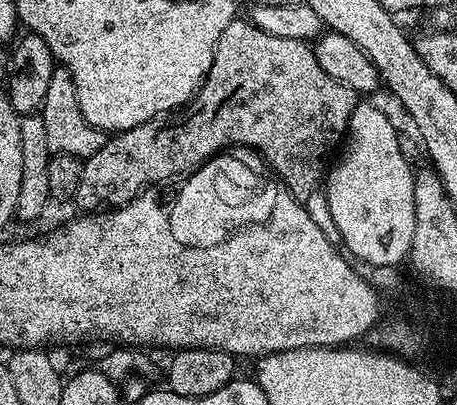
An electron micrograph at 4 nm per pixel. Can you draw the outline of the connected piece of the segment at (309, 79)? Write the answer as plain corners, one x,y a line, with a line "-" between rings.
249,18
233,19
228,29
220,33
212,65
201,87
184,109
169,117
150,119
127,131
111,134
104,146
84,160
76,196
77,206
82,209
102,209
107,205
121,207
124,203
131,203
151,185
162,185
158,183
173,175
185,176
219,151
237,146
257,151
266,160
266,166
294,194
294,198
304,201
323,186
328,171
326,158
330,154
333,156
343,142
355,102
356,92
347,83
328,77
328,73
320,69
320,61
316,61
309,42
272,37
272,33
264,33
264,29
250,22

